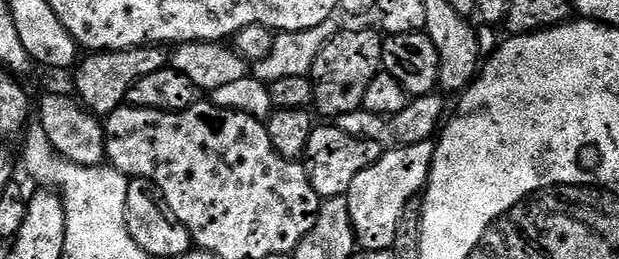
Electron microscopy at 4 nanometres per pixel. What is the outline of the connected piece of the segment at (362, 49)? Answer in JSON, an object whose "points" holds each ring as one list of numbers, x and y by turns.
{"points":[[341,29,318,53,310,72,312,102,317,112,320,110,324,115,339,117,361,110,366,89,370,81,374,81,374,77,380,74,380,62,386,59,386,43,383,38,380,40,381,32,377,31]]}

